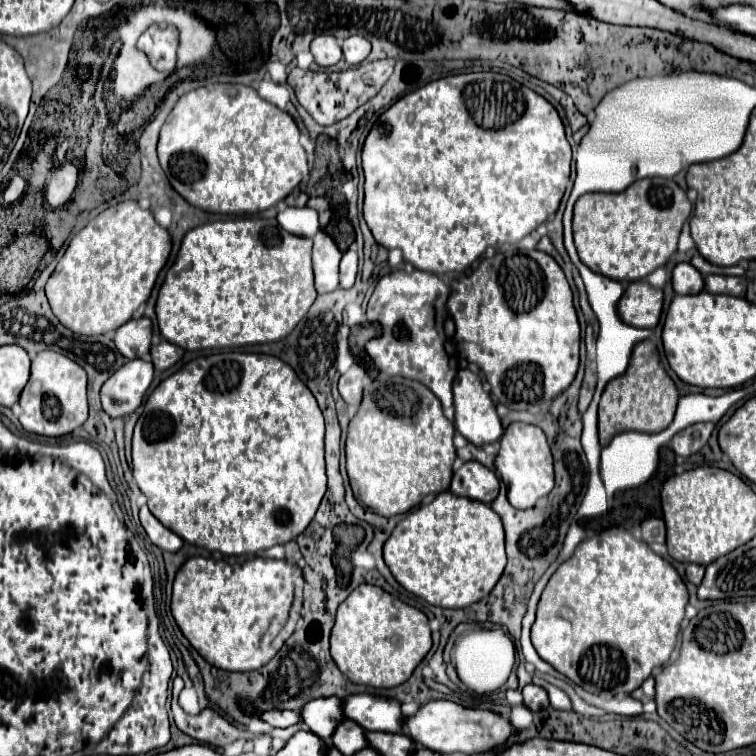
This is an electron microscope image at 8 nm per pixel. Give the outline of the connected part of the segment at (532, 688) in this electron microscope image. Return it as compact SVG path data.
M526 685L522 689L522 695L524 695L524 705L530 709L530 711L540 711L540 709L546 709L548 707L548 695L542 687L538 685Z

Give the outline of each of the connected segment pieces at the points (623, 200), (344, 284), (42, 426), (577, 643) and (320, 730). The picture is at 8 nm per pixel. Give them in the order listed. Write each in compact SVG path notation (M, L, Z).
M640 179L620 193L586 193L576 201L572 219L578 257L588 269L616 281L632 283L644 279L648 273L662 267L672 257L672 253L676 251L680 229L690 211L692 203L672 179Z
M346 251L340 261L340 287L342 289L350 289L354 285L356 269L358 269L358 255L354 251Z
M40 351L32 359L30 381L20 395L22 415L18 417L28 433L60 437L80 427L88 417L86 401L86 373L80 365L56 351Z
M613 526L584 539L574 555L554 571L538 603L536 621L532 625L532 643L546 663L588 693L600 697L632 693L646 677L650 677L654 667L660 667L670 659L686 603L688 591L678 571L644 541L634 539L630 530Z
M322 697L304 705L300 715L310 731L328 741L338 723L344 721L344 701L338 697Z

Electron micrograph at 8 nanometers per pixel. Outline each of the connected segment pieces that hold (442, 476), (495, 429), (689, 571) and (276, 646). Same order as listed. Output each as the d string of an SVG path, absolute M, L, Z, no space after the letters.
M378 373L376 379L364 389L364 397L362 397L362 403L356 411L356 415L350 419L350 425L348 425L348 437L346 437L346 473L348 477L352 479L354 487L356 487L356 497L370 509L376 511L376 515L384 515L384 517L392 517L392 515L400 515L400 513L406 513L410 511L412 507L420 505L422 499L430 493L440 493L440 491L446 491L450 487L450 479L452 479L452 463L456 459L456 449L452 445L452 437L454 437L454 425L444 417L442 413L442 405L440 401L434 397L434 393L424 387L420 381L414 381L414 379L404 379L404 377L388 377L388 375L382 375Z
M470 369L458 371L454 385L454 411L456 431L460 431L476 447L482 443L494 443L502 435L500 417L490 395L482 389L478 375Z
M696 563L686 565L686 579L688 579L690 583L700 585L702 577L704 577L704 567L702 567L702 565L696 565Z
M190 557L176 573L172 587L172 615L190 645L214 667L224 671L254 671L264 667L292 635L302 607L302 571L286 559L252 557L242 563L226 563L206 557Z

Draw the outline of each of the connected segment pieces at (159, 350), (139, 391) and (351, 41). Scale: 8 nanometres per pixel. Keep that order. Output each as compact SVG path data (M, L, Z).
M160 341L158 345L152 345L150 355L152 355L154 369L156 371L164 371L164 369L172 367L184 355L184 349L176 347L176 345L168 343L168 341Z
M132 359L122 365L100 389L102 409L112 419L132 415L140 407L152 383L152 375L154 369L150 361Z
M352 35L352 37L348 37L348 39L342 43L342 53L344 53L346 63L358 65L358 63L362 63L362 61L368 57L368 53L370 53L370 43L368 43L364 37L360 37L360 35Z

